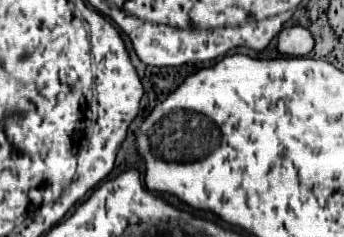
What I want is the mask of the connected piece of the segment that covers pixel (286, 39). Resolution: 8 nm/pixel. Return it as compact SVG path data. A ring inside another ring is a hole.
M288 27L278 35L276 51L284 57L304 57L312 51L314 39L304 27Z

